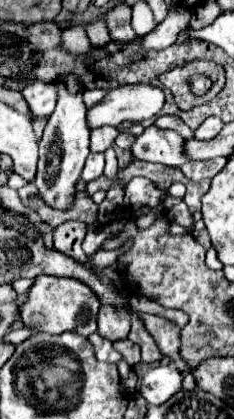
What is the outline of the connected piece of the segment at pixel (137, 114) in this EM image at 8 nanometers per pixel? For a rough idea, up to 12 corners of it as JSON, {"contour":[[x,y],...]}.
{"contour":[[124,84],[88,110],[88,126],[142,122],[164,106],[152,84]]}

